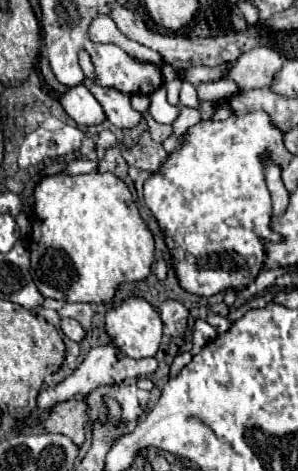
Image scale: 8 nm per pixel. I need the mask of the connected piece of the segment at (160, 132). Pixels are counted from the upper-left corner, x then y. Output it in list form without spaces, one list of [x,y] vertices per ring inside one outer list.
[[[147,111],[144,114],[148,131],[154,141],[163,143],[171,135],[171,125],[156,122]]]

